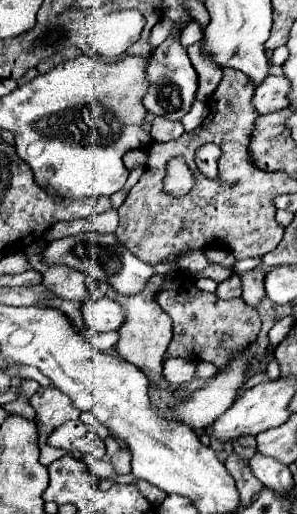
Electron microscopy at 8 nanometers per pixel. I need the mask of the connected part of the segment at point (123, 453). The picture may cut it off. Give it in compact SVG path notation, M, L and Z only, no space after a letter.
M123 446L117 454L113 454L113 456L109 458L109 462L111 462L115 474L129 474L129 472L131 472L131 452L129 452L129 448Z

